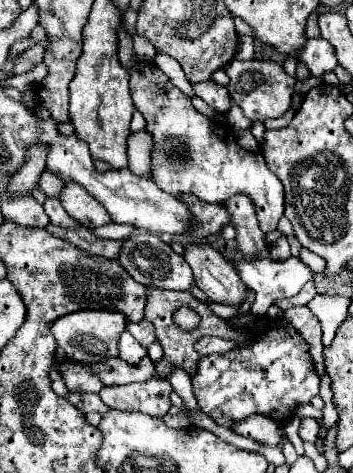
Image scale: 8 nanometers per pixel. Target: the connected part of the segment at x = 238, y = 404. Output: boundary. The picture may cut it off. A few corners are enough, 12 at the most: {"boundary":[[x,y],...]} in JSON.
{"boundary":[[280,320],[202,356],[200,410],[232,426],[318,394],[310,344]]}

